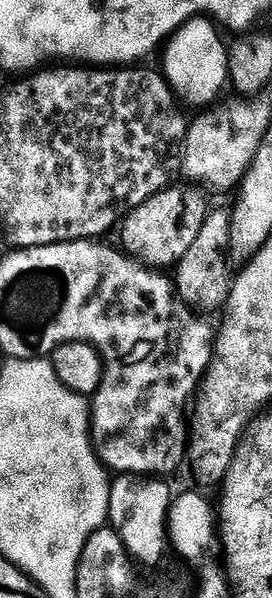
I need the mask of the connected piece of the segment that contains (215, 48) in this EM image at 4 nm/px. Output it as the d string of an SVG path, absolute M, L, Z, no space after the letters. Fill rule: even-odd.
M207 17L193 18L167 41L164 48L162 72L166 81L183 103L200 106L198 108L215 103L229 81L229 49L213 25L215 23Z

